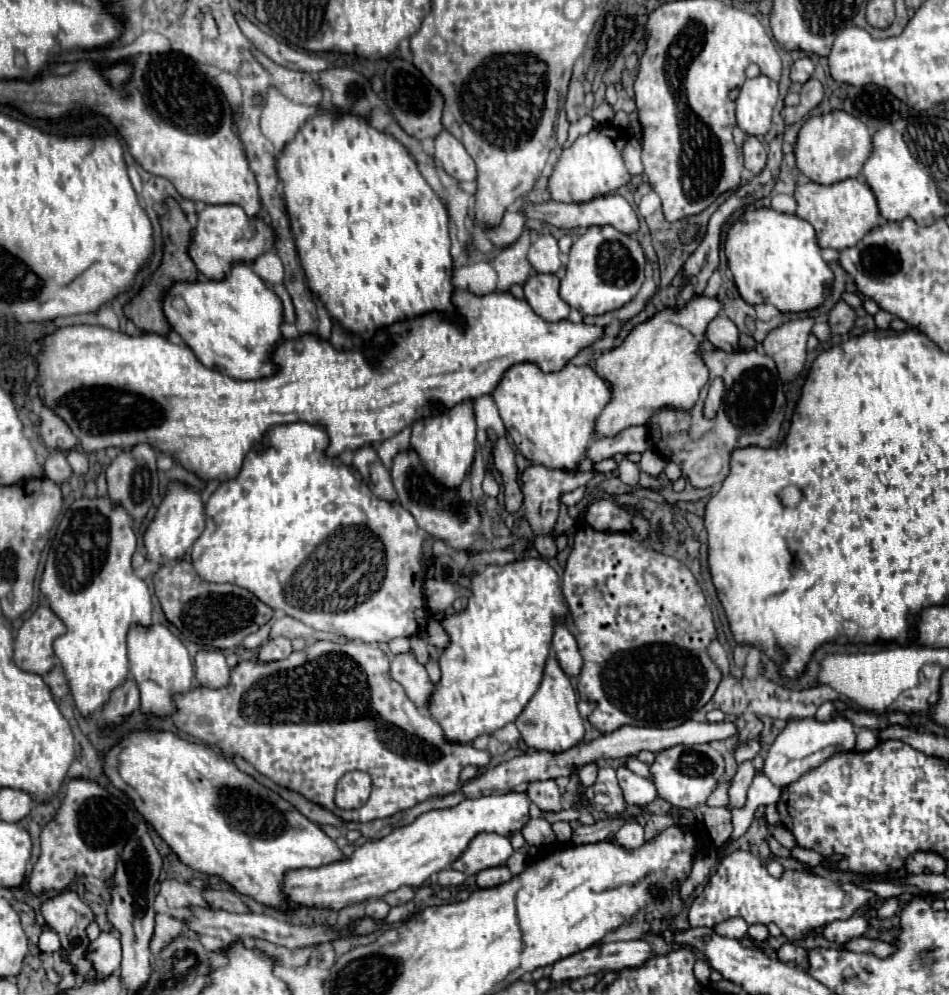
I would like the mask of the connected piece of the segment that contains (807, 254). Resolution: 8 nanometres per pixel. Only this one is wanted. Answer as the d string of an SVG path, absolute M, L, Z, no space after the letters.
M766 207L746 211L730 225L724 253L736 289L750 305L768 303L782 313L810 311L824 303L832 283L832 271L820 257L814 227L796 215L778 213Z

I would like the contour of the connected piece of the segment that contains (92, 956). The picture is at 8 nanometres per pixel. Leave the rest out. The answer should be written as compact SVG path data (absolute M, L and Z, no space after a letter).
M100 933L100 937L88 945L88 963L92 963L92 969L98 975L112 975L120 967L120 939L112 933Z

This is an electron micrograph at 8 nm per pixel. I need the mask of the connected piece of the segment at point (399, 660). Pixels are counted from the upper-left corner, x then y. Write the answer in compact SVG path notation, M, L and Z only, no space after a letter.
M414 651L396 655L390 663L390 675L404 687L406 695L416 703L416 707L420 707L420 709L426 707L426 701L428 701L434 685L428 677L424 665L418 663Z

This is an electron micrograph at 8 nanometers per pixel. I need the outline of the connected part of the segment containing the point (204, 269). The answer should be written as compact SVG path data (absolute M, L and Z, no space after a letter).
M206 205L198 213L196 229L192 229L192 243L188 247L188 253L192 255L196 269L206 279L222 279L234 261L254 261L258 255L266 253L272 247L272 241L274 231L262 219L248 219L240 205Z

